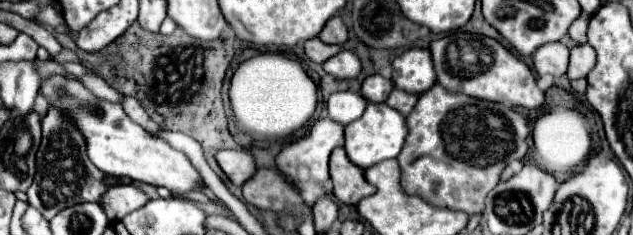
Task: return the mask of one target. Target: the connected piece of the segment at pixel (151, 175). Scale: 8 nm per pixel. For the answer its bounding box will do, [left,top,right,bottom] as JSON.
[40,75,204,197]

